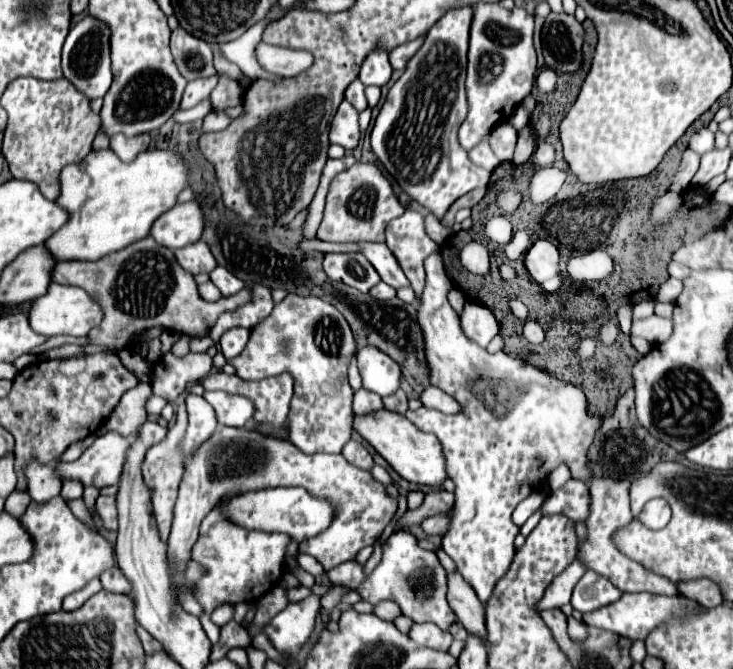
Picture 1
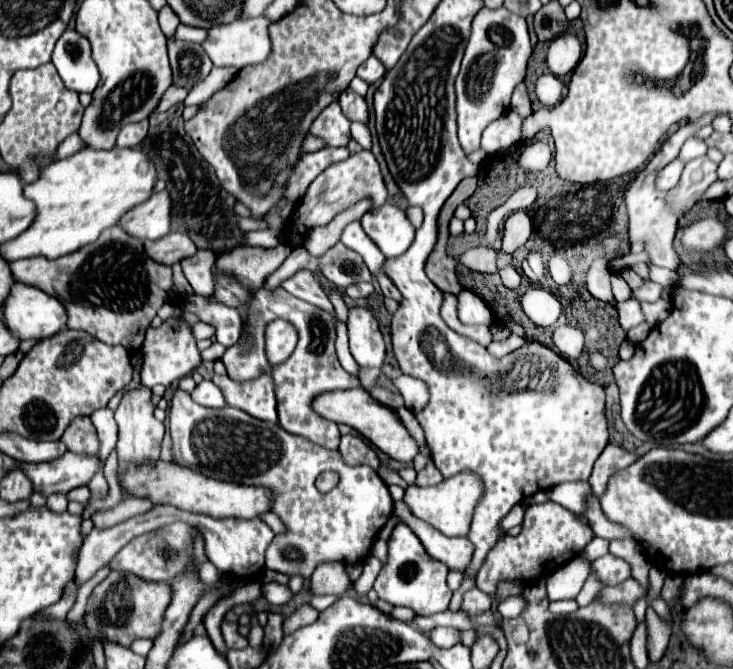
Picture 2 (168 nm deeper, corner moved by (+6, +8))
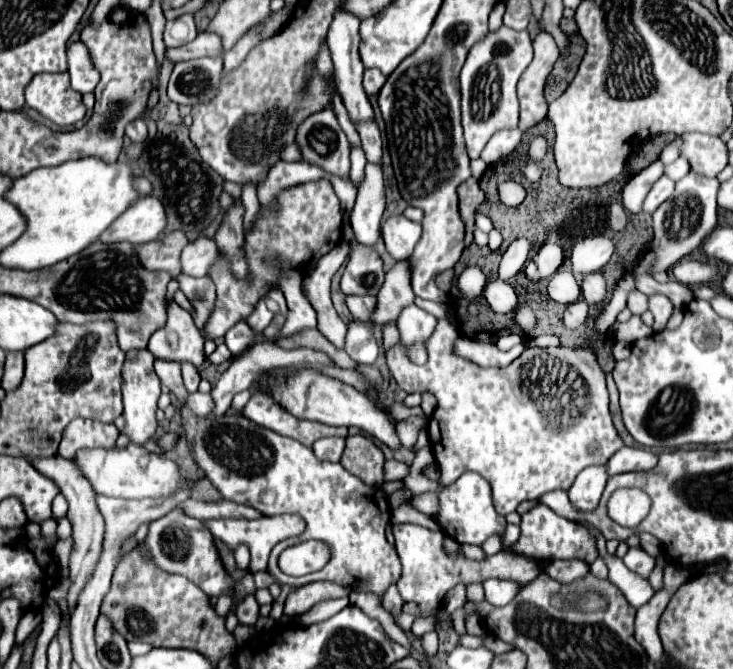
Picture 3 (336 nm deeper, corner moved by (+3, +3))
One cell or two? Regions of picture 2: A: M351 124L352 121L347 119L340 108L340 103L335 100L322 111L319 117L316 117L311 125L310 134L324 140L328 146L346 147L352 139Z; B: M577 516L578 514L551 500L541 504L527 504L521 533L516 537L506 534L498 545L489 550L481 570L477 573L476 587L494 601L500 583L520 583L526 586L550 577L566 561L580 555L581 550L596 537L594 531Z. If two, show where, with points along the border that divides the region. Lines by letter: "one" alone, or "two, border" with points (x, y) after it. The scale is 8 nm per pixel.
A: one
B: one

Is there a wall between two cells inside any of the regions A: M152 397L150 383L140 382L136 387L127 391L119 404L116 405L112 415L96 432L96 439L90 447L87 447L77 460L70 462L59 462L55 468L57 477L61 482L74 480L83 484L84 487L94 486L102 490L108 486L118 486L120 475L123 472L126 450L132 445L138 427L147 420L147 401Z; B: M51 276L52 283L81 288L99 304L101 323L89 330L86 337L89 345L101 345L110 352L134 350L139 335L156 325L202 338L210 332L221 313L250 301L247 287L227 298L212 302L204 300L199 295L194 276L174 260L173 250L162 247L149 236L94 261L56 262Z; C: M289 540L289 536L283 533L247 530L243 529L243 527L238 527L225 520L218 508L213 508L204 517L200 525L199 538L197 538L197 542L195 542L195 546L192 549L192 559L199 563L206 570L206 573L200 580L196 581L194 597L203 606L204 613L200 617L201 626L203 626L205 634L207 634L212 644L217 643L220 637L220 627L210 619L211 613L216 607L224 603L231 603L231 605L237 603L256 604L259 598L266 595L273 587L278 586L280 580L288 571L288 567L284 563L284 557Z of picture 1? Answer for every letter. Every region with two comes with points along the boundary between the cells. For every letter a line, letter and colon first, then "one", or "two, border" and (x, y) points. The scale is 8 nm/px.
A: two, border (96, 436), (110, 431), (118, 432), (123, 437), (133, 436)
B: one
C: one

